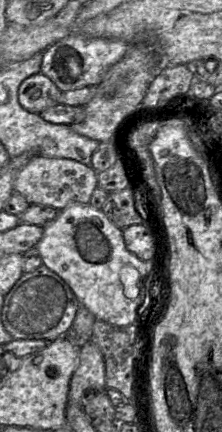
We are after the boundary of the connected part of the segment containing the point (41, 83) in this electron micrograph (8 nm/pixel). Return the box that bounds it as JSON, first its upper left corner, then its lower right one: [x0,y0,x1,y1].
[18,73,62,114]

